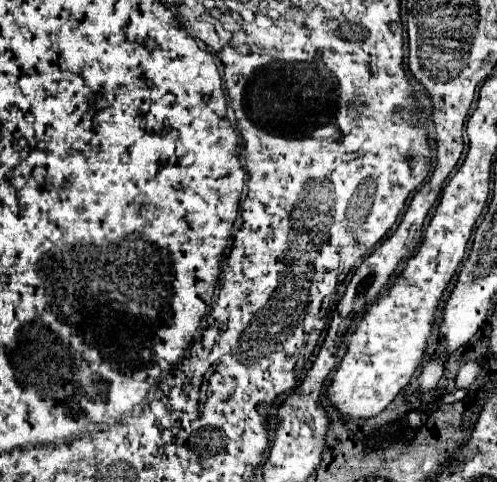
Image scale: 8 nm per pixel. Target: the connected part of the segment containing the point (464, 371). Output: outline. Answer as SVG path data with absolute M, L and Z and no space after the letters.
M469 361L469 363L461 365L461 369L457 371L457 377L455 377L455 387L467 389L477 379L479 373L481 373L481 365L477 361Z

